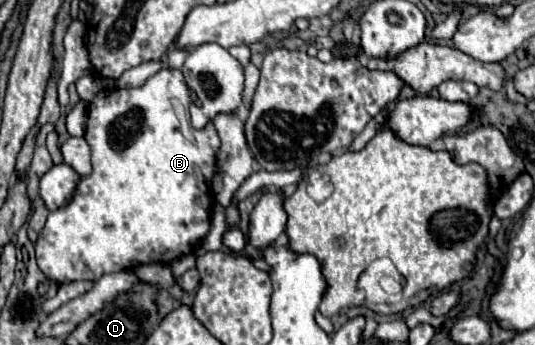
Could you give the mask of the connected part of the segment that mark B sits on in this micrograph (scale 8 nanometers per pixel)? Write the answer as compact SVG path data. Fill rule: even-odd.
M167 65L163 69L159 69L153 77L149 77L141 87L103 89L101 93L97 93L97 97L89 103L89 121L87 121L87 129L85 129L85 141L91 147L93 171L89 173L89 177L79 177L75 193L67 201L65 207L59 207L57 211L49 213L47 223L35 243L37 265L45 273L47 279L57 281L59 285L71 283L71 281L97 281L105 273L127 271L127 269L135 269L145 263L171 263L171 261L179 259L181 255L193 253L201 245L201 239L209 233L209 227L211 227L211 207L215 201L211 181L213 181L213 171L215 171L215 155L221 147L221 141L219 141L219 135L211 123L209 123L209 127L193 129L191 117L189 117L191 105L197 105L197 97L193 95L193 91L189 91L189 85L185 83L183 73L179 69L169 69Z

